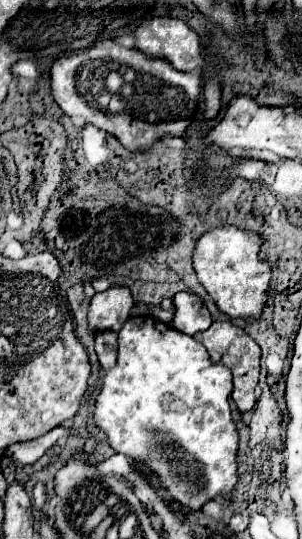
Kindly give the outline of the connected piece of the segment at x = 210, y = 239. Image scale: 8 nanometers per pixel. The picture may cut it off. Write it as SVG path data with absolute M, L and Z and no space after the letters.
M238 227L212 229L204 233L196 243L192 261L198 279L206 287L210 297L216 301L218 309L232 319L258 319L262 313L270 283L270 265L260 261L260 245L260 235L252 231L242 231Z

